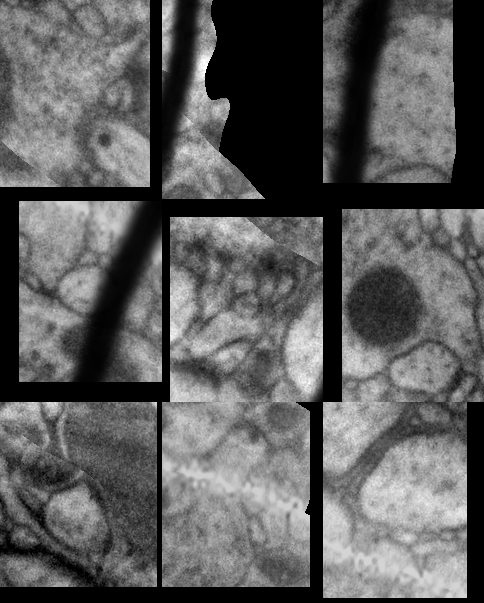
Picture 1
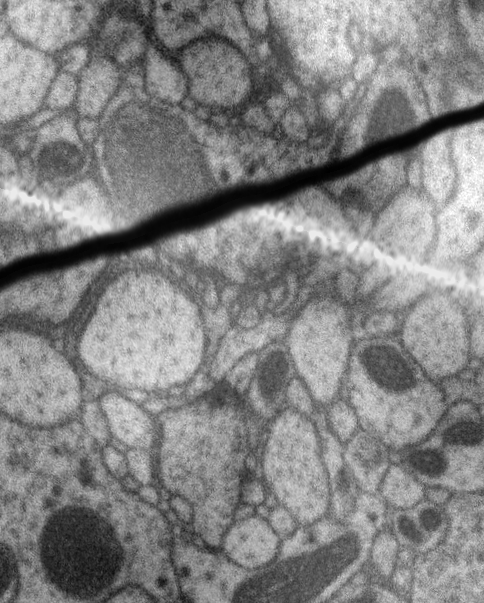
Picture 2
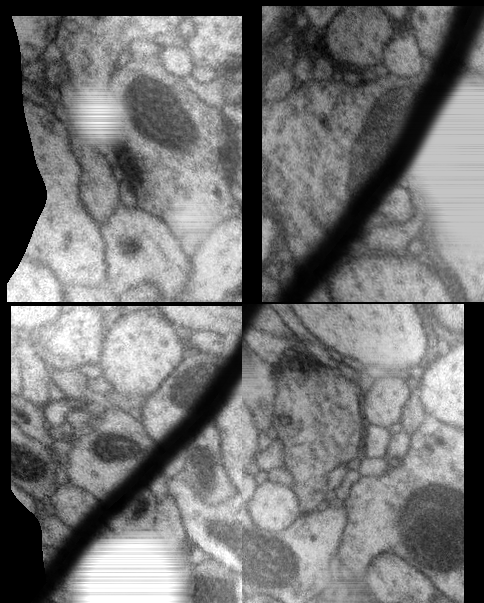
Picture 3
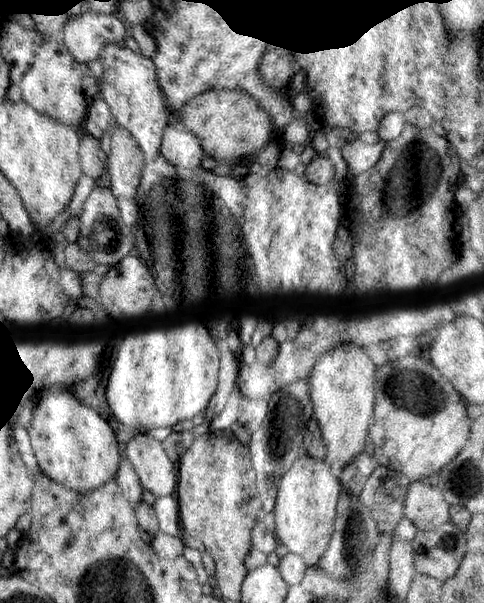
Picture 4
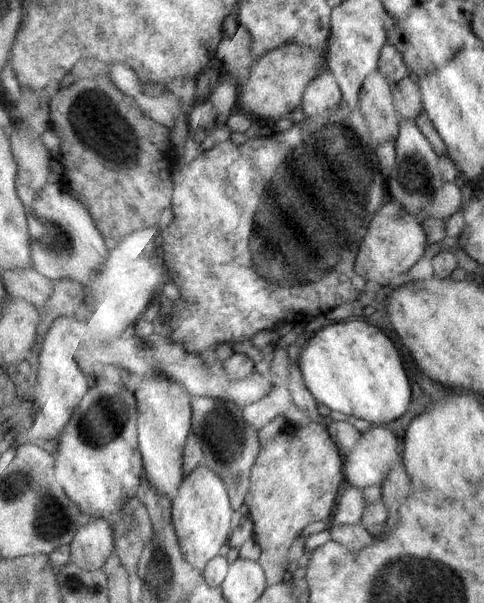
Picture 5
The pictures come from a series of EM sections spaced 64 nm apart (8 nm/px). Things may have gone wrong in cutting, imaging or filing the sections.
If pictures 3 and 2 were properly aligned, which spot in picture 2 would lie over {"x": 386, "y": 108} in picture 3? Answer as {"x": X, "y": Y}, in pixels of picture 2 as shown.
{"x": 183, "y": 144}

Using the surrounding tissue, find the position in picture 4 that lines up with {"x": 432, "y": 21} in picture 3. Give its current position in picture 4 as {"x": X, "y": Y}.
{"x": 138, "y": 100}

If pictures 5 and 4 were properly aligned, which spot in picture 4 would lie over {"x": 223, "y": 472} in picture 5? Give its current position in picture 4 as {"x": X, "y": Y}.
{"x": 281, "y": 468}

